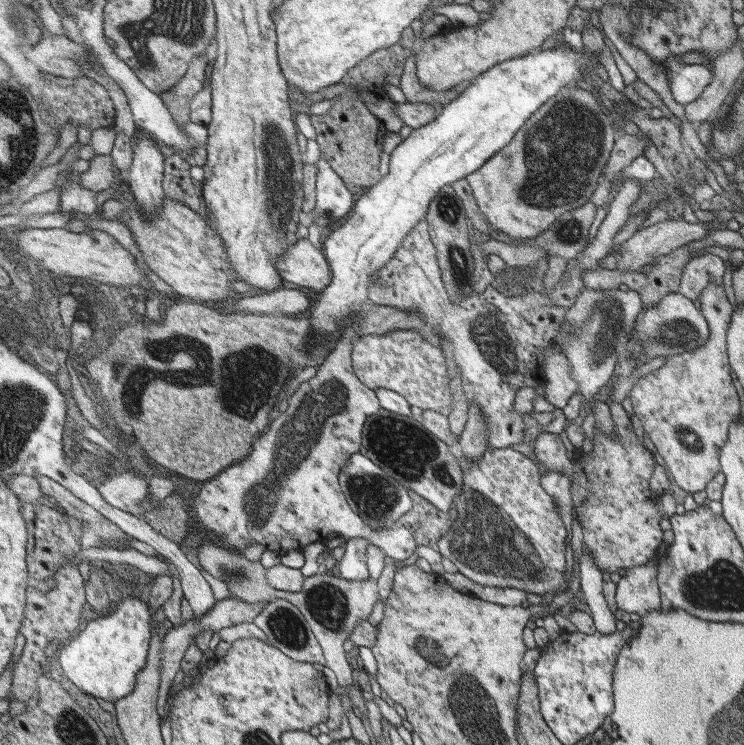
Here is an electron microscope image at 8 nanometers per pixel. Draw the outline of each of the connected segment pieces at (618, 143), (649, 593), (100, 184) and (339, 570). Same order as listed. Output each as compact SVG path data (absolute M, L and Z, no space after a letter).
M621 133L615 140L611 156L603 168L607 180L610 182L613 175L621 172L636 156L641 155L645 146L647 137L641 134Z
M635 565L625 570L623 576L615 577L614 600L617 608L640 616L661 606L657 584L657 566Z
M109 154L96 155L87 165L86 170L79 174L79 184L83 184L83 188L89 188L93 192L114 187L116 184L114 181L115 168L115 162Z
M350 538L345 542L343 557L336 563L334 573L347 580L365 580L368 577L367 546L365 538Z

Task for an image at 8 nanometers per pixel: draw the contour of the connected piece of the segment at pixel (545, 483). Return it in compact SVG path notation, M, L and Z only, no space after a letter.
M559 471L546 472L545 478L541 480L541 488L553 497L553 501L555 501L555 505L558 507L560 520L563 520L567 530L570 529L571 522L574 519L570 486L571 479L569 479L569 475L559 473Z

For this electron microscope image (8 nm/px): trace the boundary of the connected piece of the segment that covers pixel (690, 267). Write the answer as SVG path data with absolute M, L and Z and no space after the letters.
M704 253L687 262L682 270L678 293L693 301L699 298L701 291L709 282L721 283L725 272L723 260L716 255Z

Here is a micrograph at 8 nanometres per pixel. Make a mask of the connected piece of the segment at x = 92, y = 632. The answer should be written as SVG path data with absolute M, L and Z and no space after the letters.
M132 596L121 600L110 614L87 623L77 637L60 647L56 658L63 672L83 692L105 701L116 702L129 696L137 684L137 676L147 664L153 638L152 614L149 601Z

